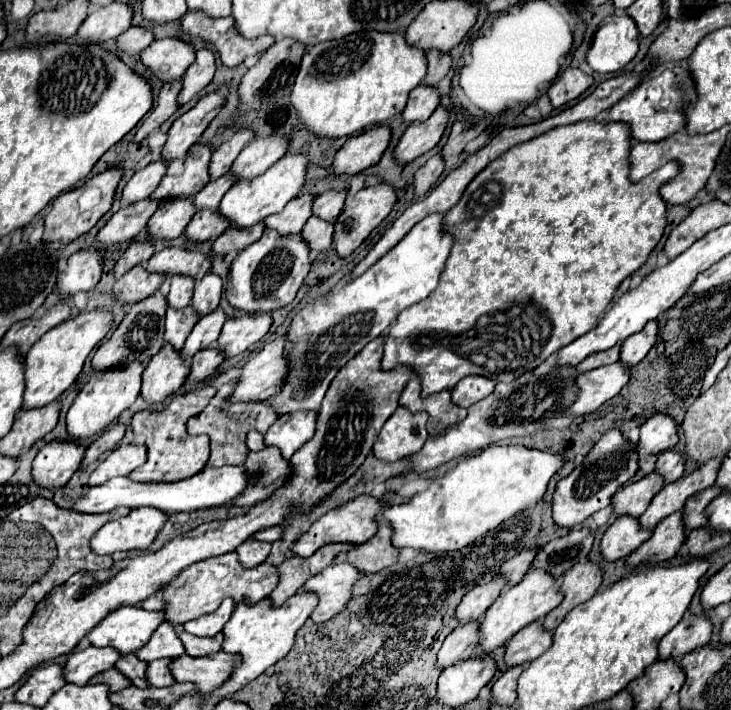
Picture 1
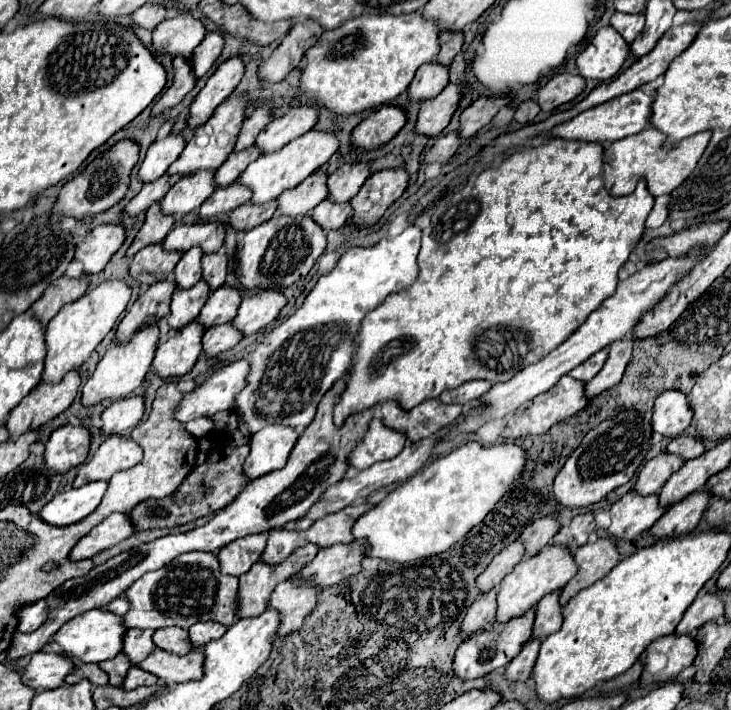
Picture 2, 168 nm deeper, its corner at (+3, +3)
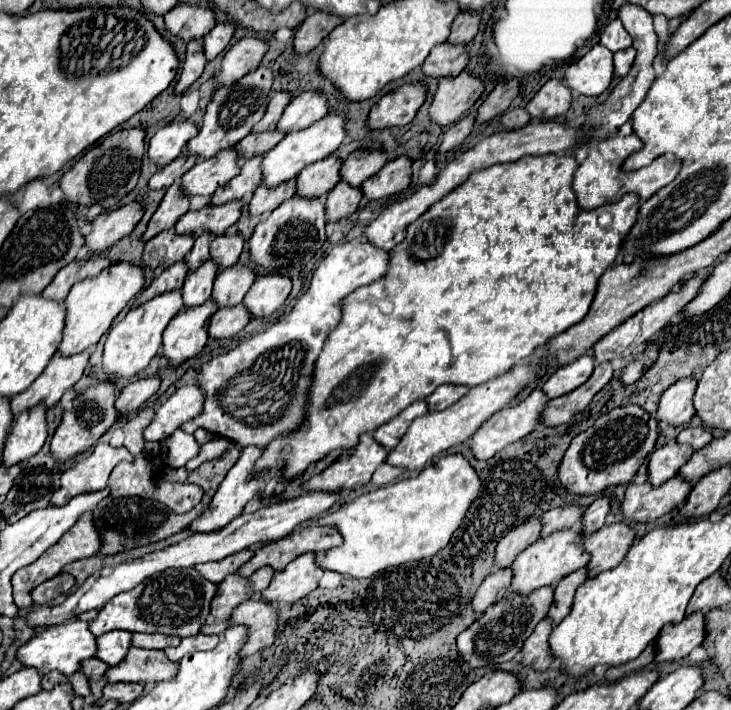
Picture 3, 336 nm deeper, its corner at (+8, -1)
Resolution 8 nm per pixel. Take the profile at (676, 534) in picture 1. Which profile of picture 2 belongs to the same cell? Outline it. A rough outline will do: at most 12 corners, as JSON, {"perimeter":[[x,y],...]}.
{"perimeter":[[705,490],[673,504],[649,530],[673,538],[697,528],[709,502]]}

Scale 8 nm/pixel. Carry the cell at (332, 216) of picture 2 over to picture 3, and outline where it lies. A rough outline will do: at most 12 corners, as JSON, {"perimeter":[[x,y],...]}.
{"perimeter":[[338,182],[326,196],[328,220],[358,210],[362,188]]}

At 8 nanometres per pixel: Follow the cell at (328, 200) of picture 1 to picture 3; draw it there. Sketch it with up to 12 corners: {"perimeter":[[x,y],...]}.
{"perimeter":[[356,150],[342,180],[360,188],[386,162],[384,150]]}

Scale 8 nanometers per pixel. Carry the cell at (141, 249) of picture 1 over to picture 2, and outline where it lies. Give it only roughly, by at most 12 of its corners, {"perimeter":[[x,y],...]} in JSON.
{"perimeter":[[153,204],[141,230],[127,250],[133,258],[137,250],[159,244],[175,224]]}

